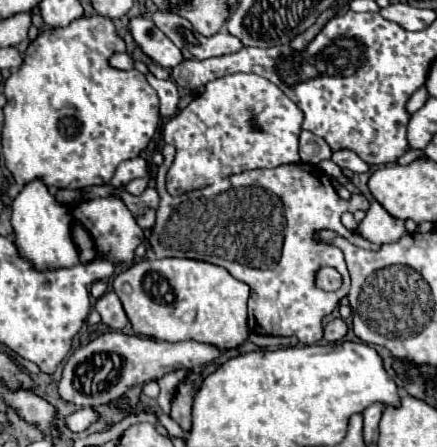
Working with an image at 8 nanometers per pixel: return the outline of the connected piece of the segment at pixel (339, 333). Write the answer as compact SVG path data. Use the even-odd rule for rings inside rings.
M332 319L332 321L328 321L328 325L324 327L324 339L326 341L342 341L344 339L344 335L346 335L346 331L348 331L348 327L346 327L346 323L344 323L344 319Z

